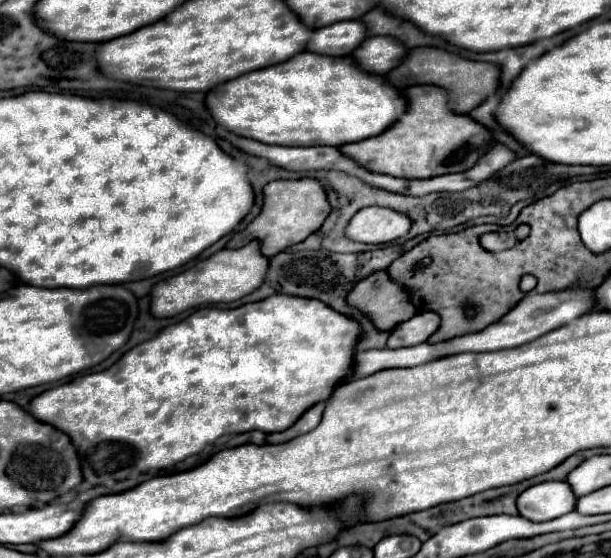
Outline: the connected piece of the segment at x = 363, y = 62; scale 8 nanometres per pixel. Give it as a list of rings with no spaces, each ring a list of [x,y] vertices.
[[[371,36],[359,44],[351,58],[363,72],[385,76],[403,60],[405,52],[407,50],[389,36]]]

